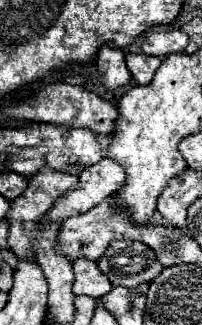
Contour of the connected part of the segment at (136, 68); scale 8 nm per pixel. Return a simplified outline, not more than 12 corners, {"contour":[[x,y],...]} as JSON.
{"contour":[[128,53],[126,65],[138,85],[148,85],[162,59]]}

